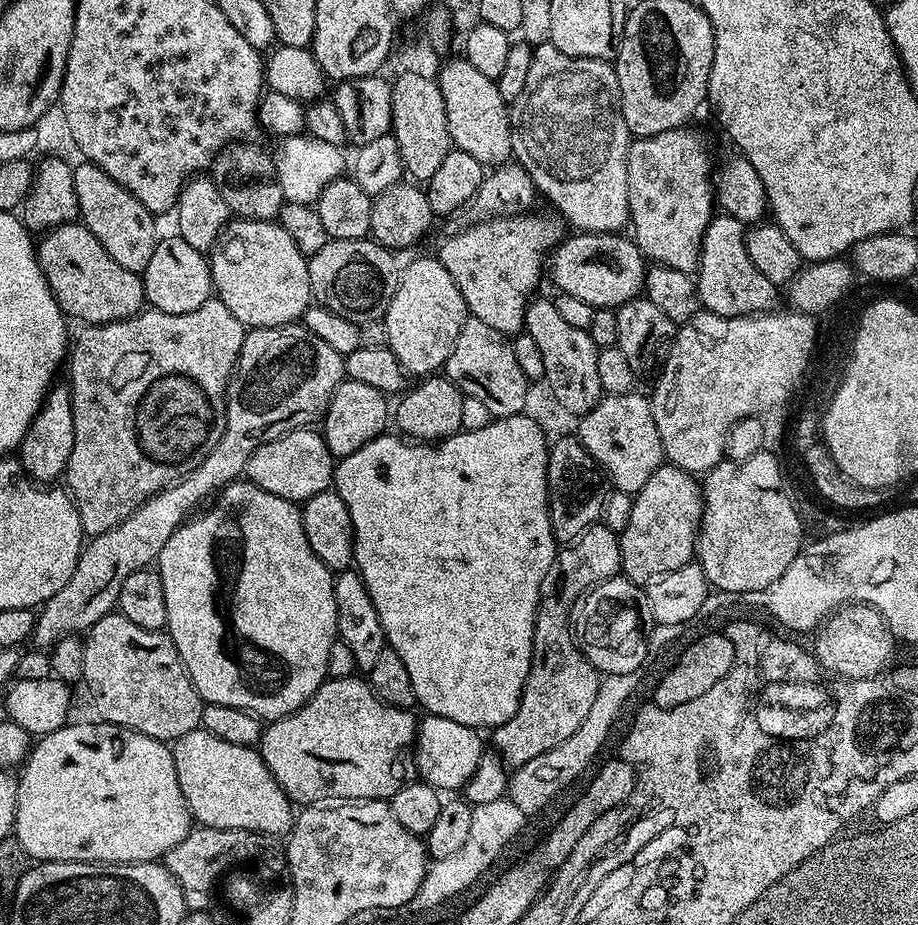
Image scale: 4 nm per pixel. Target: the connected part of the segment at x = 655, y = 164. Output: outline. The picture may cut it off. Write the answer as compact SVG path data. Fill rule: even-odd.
M681 126L662 134L633 139L628 146L626 178L630 232L645 261L692 274L700 265L702 238L714 215L714 164L712 168L712 160L708 157L708 148L704 145L703 138L690 129L691 127Z

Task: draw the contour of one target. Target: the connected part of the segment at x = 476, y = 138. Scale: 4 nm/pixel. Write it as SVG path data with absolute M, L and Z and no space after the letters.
M467 58L448 60L440 70L438 83L445 100L446 122L451 143L485 166L499 166L513 159L510 142L509 101L502 98L496 81L486 78Z

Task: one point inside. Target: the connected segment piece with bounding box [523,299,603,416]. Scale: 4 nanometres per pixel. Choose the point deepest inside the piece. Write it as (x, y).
(569, 359)

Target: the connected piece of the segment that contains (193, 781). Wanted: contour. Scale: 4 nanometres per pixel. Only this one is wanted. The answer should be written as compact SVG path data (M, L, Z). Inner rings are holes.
M201 726L175 740L171 749L174 770L178 770L178 786L182 786L188 811L197 825L238 830L255 827L269 838L280 838L291 832L294 805L256 748L222 742L222 738L214 738L214 734Z

